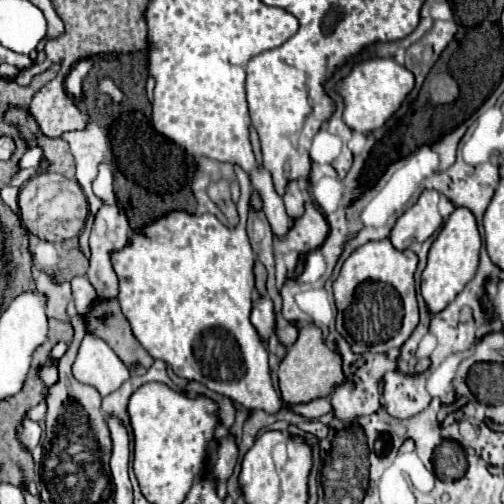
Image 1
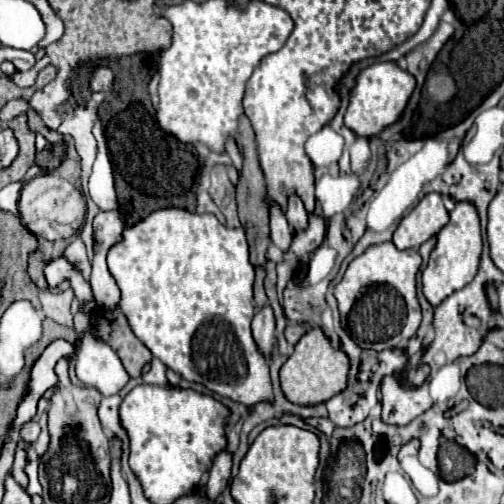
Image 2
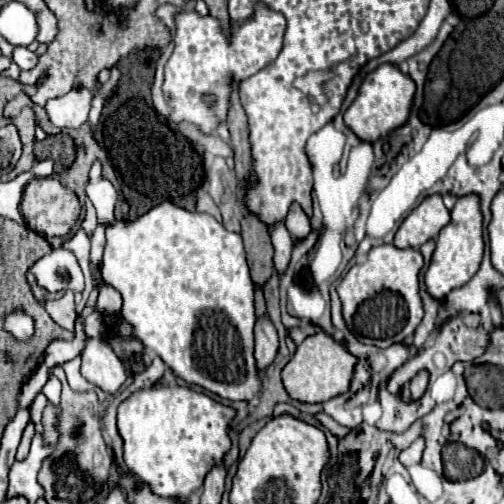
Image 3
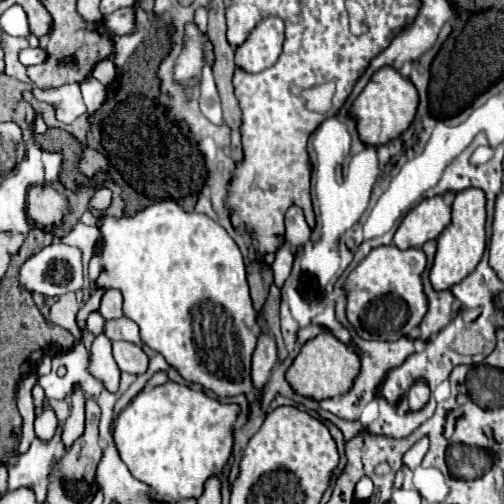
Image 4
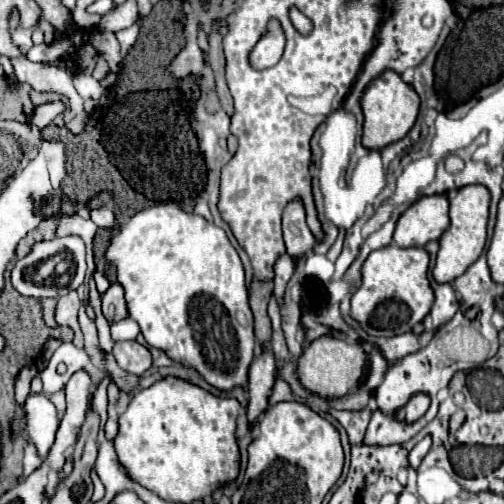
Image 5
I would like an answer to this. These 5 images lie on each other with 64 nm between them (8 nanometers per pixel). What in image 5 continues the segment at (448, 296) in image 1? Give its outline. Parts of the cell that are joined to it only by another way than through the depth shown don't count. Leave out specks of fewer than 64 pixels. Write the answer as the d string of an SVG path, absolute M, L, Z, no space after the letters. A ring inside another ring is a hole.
M464 186L450 196L450 228L440 236L440 250L436 256L436 266L432 276L438 284L452 284L458 276L472 266L486 246L486 224L488 224L488 204L490 192L484 186Z

